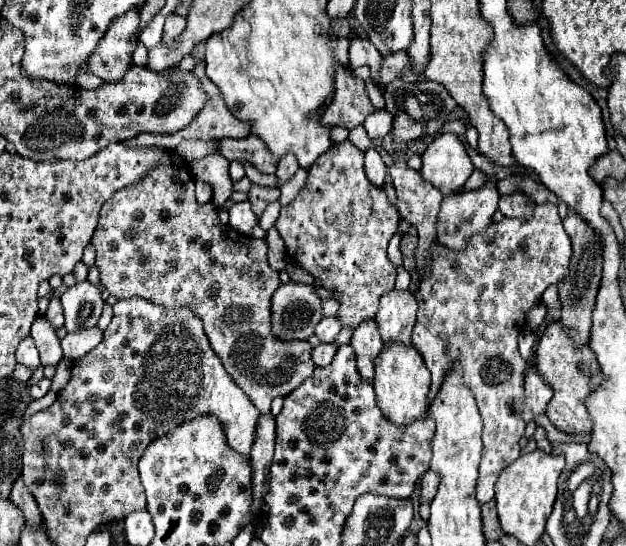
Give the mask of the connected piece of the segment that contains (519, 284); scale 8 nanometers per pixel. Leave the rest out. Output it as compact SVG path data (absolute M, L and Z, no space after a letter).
M554 203L536 205L536 211L530 219L510 219L504 217L498 223L492 223L486 231L472 235L464 251L454 251L434 241L430 245L430 255L426 257L426 267L422 267L420 287L414 293L418 301L418 319L412 333L412 343L422 353L426 367L432 373L432 385L428 393L428 403L434 403L446 373L460 363L464 383L472 391L478 411L482 415L484 431L482 431L482 463L480 463L480 479L476 485L476 499L480 503L488 503L494 497L494 483L502 469L506 469L512 461L520 457L518 441L524 437L526 423L522 421L522 403L524 403L524 373L526 361L518 353L518 337L526 323L526 313L540 303L542 293L550 287L566 279L568 263L572 255L570 237L562 227L562 219L558 215L558 207Z

